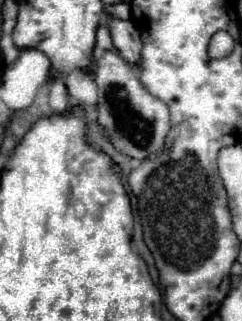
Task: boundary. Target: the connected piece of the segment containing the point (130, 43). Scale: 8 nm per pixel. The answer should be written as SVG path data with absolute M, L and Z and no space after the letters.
M110 16L106 18L106 26L110 28L112 44L116 46L120 56L136 68L136 62L140 62L140 50L142 50L142 40L136 26L132 22L114 20Z

